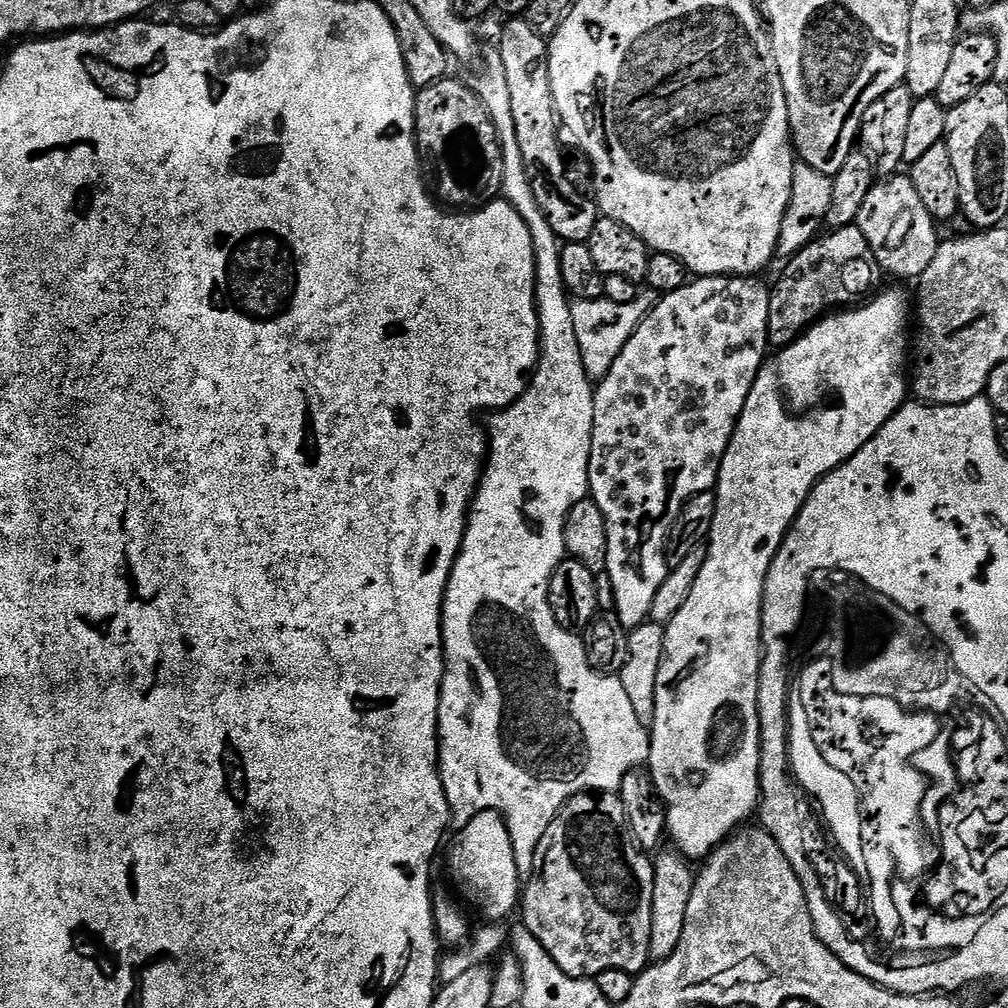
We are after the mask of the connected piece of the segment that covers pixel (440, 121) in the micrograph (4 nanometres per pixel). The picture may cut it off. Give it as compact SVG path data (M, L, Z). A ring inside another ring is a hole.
M445 78L434 82L430 86L419 89L416 94L416 152L420 156L422 165L422 175L435 199L441 205L447 206L452 210L475 210L483 208L484 205L492 203L501 195L502 185L504 183L504 156L500 153L500 138L495 131L489 127L490 121L488 113L484 110L484 104L475 91L464 89L464 84L460 80L452 80L453 78Z

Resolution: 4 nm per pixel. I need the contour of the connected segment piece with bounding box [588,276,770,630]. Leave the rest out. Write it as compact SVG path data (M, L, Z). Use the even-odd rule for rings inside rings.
M702 276L683 284L678 290L663 293L651 305L651 311L633 330L633 336L622 346L621 353L614 359L604 379L595 385L594 391L594 426L590 442L590 462L588 463L588 490L590 498L598 506L604 519L606 530L606 554L604 555L603 571L612 583L612 602L614 616L625 630L641 627L648 620L650 606L654 606L654 594L668 577L669 567L666 555L668 533L672 523L684 508L684 503L694 499L698 494L713 491L716 487L716 476L720 473L720 463L728 449L730 438L736 429L738 418L746 406L746 398L754 386L756 376L763 366L768 343L768 294L769 289L759 284L759 279L742 276Z

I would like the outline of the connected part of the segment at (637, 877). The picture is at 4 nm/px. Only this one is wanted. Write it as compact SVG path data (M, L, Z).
M581 794L578 796L571 796L567 802L562 806L562 810L554 818L554 822L550 822L550 826L546 830L546 834L542 834L542 842L538 842L538 850L534 854L534 866L532 871L534 875L523 885L522 888L522 912L524 908L524 920L522 920L523 927L530 930L530 934L534 934L534 938L538 938L538 942L542 942L542 946L546 950L546 954L550 954L550 958L554 958L554 962L567 974L573 976L576 980L586 980L602 975L606 970L618 970L619 972L627 972L629 974L639 974L649 967L650 957L648 951L650 950L650 906L653 902L654 896L654 870L652 869L653 861L647 860L644 856L639 844L636 843L636 838L632 834L632 829L628 827L628 818L624 815L624 805L621 804L619 795L616 794Z

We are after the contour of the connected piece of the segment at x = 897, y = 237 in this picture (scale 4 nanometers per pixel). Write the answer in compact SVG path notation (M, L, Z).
M907 175L892 176L881 184L880 181L873 183L854 223L862 230L862 234L866 234L866 242L870 242L876 267L881 273L889 272L900 280L916 282L926 270L926 266L934 262L934 254L938 247L937 221L922 206L922 200L918 198Z

